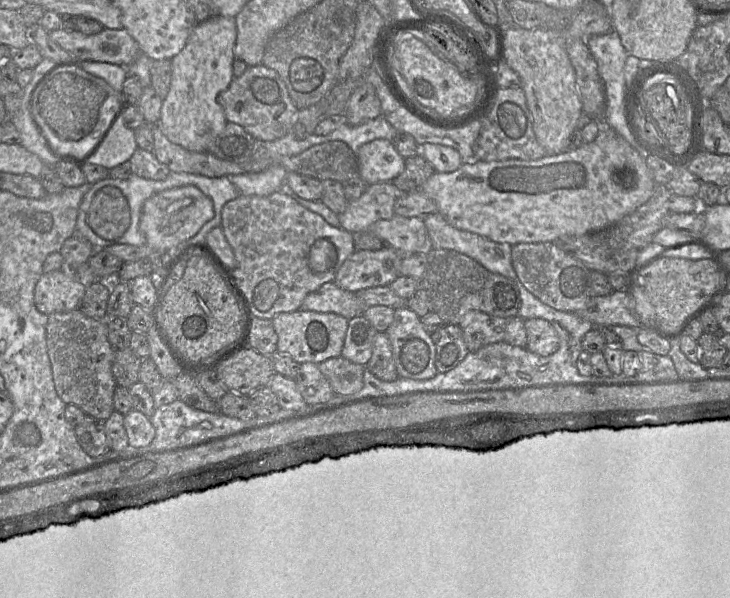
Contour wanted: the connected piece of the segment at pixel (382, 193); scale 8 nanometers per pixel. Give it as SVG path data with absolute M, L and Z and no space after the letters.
M392 182L368 185L358 199L348 201L345 211L338 214L340 227L350 233L366 232L374 222L391 219L398 193Z

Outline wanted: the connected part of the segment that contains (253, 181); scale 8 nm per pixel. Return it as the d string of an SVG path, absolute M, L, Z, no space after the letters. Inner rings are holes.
M270 166L255 173L228 175L241 195L268 196L278 191L285 182L287 171L282 166Z

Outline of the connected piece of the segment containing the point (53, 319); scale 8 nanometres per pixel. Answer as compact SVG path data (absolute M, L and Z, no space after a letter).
M79 308L50 314L46 325L46 343L54 385L59 397L66 404L78 406L86 415L106 420L114 411L113 394L117 387L112 373L115 349L108 340L106 320L88 317Z

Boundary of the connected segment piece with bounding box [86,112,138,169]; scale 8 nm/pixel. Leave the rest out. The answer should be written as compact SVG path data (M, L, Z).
M121 112L86 162L111 169L129 161L137 148L134 129L125 125Z

